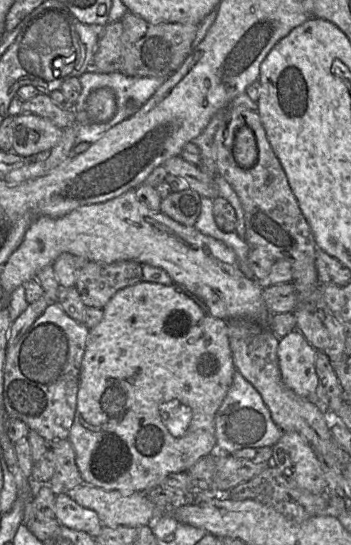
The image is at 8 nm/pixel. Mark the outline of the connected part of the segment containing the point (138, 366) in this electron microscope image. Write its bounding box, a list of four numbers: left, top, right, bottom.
[68,281,236,493]

